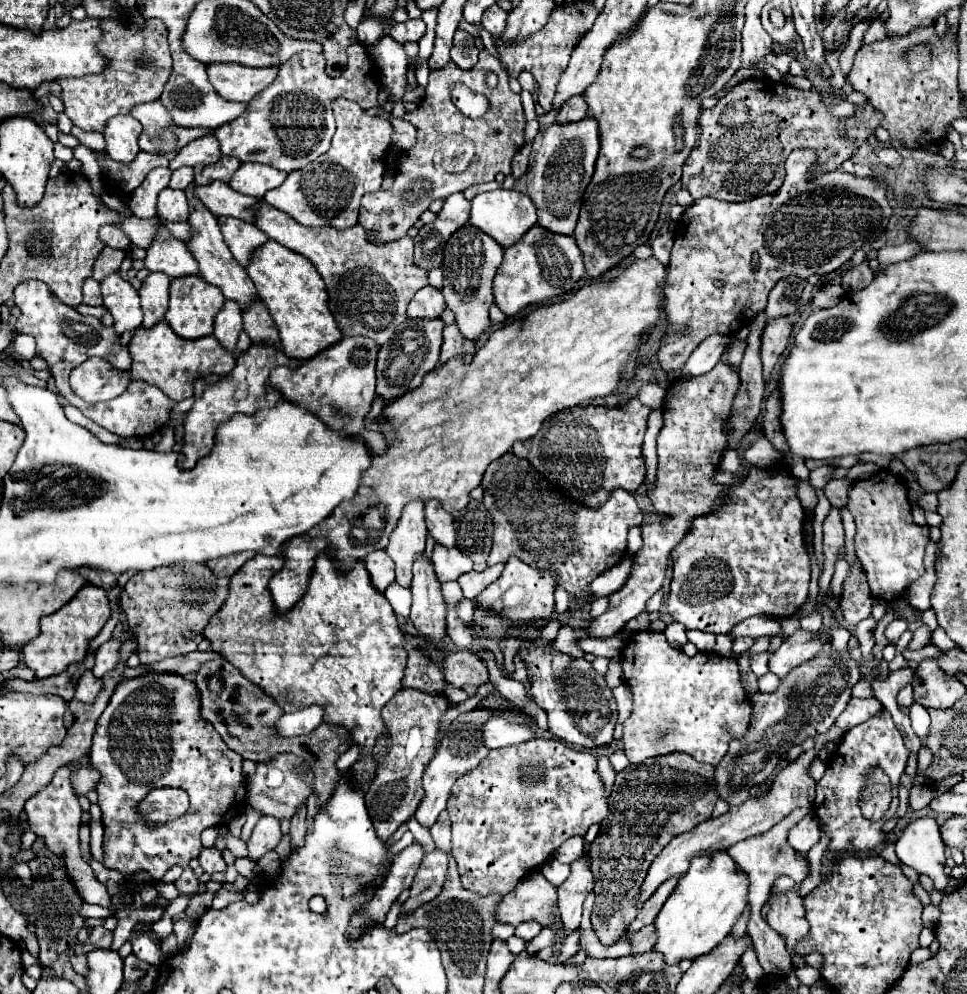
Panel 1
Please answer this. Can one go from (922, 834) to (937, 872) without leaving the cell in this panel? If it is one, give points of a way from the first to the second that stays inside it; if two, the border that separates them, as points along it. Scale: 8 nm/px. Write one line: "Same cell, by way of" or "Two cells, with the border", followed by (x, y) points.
Same cell, by way of (926, 853)

